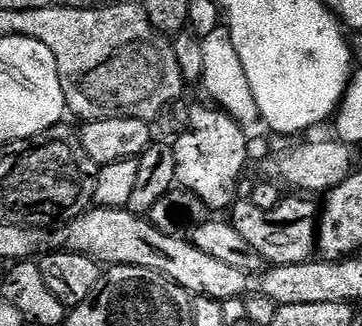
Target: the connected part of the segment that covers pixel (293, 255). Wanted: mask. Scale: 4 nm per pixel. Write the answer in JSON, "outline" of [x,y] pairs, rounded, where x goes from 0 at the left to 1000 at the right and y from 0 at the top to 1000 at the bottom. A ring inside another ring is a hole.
{"outline":[[[809,598],[820,604],[785,601],[765,623],[760,644],[735,644],[710,635],[691,613],[652,613],[633,644],[638,693],[674,724],[699,764],[729,794],[729,804],[751,816],[807,813],[834,801],[862,798],[876,764],[876,730],[881,724],[884,632],[870,629],[856,601]]]}

